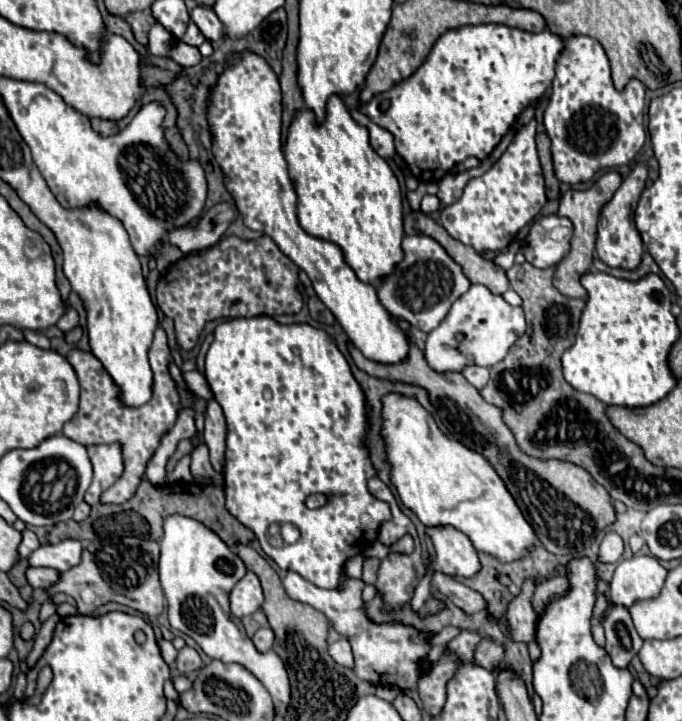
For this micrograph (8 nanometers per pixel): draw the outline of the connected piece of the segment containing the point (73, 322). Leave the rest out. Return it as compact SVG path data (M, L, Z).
M67 306L67 310L65 310L65 314L59 318L59 322L57 322L57 326L63 330L63 332L67 332L67 330L71 330L71 328L75 328L77 326L77 312L71 308L71 306Z

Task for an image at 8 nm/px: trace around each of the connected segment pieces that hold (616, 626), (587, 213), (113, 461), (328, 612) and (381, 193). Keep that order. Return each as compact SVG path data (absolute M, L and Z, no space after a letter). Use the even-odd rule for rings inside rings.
M611 606L603 620L605 628L605 650L609 652L613 664L617 668L627 668L629 662L639 654L643 640L633 628L631 616L625 606Z
M605 172L589 190L567 190L561 200L559 200L559 216L565 216L573 222L573 238L571 238L571 250L569 254L555 266L555 274L553 274L553 286L571 298L585 298L587 292L581 286L579 278L581 274L589 272L591 260L593 260L593 248L595 248L595 226L597 226L597 218L601 212L601 206L611 200L611 196L615 194L615 190L621 184L621 176L619 172Z
M119 442L95 444L95 446L87 446L87 452L93 464L93 482L87 488L85 502L95 504L95 500L99 502L99 494L109 486L113 486L123 476L125 470L123 446L119 446Z
M345 570L341 572L339 586L331 588L331 590L323 590L311 582L307 582L297 572L287 572L283 586L293 600L311 604L313 608L321 610L329 618L331 626L341 636L347 636L347 640L353 648L353 656L355 656L355 674L361 680L367 680L375 686L377 684L397 684L397 688L413 690L413 688L417 688L419 678L425 676L429 672L429 668L433 666L429 662L431 638L425 632L417 630L415 626L409 626L403 622L383 622L383 624L373 622L367 616L365 602L361 598L361 588L365 584L357 578L349 578L345 574ZM301 586L303 586L303 590L301 590Z
M339 96L329 98L327 118L323 124L317 124L313 112L309 110L303 110L295 116L285 144L285 158L289 164L289 176L297 192L297 218L301 228L315 238L337 244L343 250L347 266L355 270L361 282L377 284L379 278L387 278L387 274L395 270L395 264L403 260L401 242L405 232L399 182L389 164L371 148L367 128L359 126L349 116Z

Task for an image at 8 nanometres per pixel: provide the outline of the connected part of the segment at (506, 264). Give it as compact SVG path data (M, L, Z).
M515 242L515 244L511 244L507 252L497 254L495 264L497 264L497 266L501 266L503 270L509 270L509 268L513 266L513 258L515 258L515 252L517 252L517 250L519 250L519 244L517 244L517 242Z

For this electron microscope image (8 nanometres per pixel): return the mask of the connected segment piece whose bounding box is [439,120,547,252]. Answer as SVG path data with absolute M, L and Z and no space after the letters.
M535 120L527 124L509 144L497 164L479 178L471 178L461 198L441 208L441 226L459 242L475 248L477 252L501 252L515 240L515 234L527 226L545 206L543 174L535 150Z

